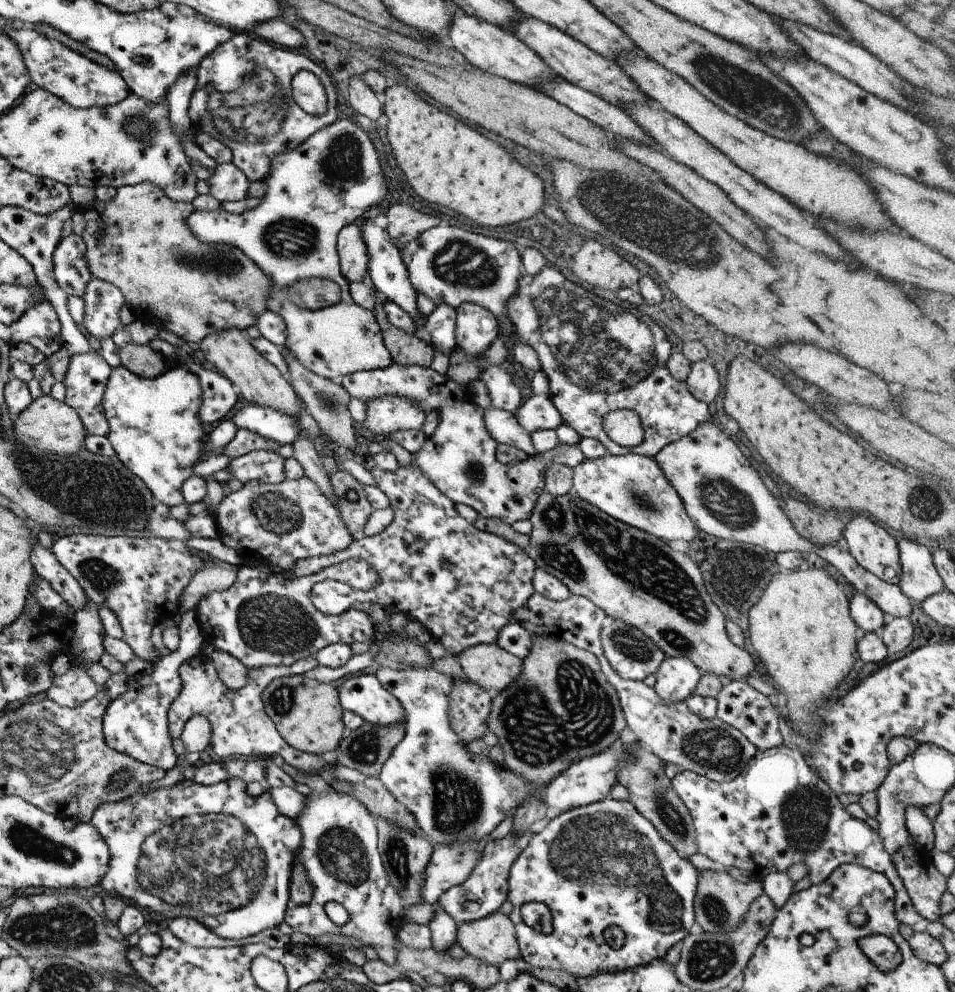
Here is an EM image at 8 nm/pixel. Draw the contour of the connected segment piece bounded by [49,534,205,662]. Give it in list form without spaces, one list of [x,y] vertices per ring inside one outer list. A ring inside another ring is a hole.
[[[76,534],[58,538],[49,549],[53,557],[69,572],[78,583],[78,587],[97,607],[109,608],[123,631],[121,639],[134,650],[137,658],[145,662],[155,662],[160,658],[158,652],[151,645],[149,636],[155,624],[164,623],[164,620],[177,614],[179,610],[179,596],[185,585],[197,570],[205,567],[203,559],[197,554],[189,552],[189,542],[161,537],[105,537]]]

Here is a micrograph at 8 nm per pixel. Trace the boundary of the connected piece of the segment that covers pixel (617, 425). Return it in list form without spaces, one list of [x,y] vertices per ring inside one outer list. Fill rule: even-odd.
[[[617,409],[603,415],[602,427],[611,442],[632,449],[643,440],[643,429],[635,411]]]

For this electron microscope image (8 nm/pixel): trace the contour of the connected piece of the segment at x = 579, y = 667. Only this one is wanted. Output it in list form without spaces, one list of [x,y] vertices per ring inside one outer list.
[[[553,635],[533,636],[529,652],[521,659],[521,668],[520,673],[504,689],[491,696],[489,715],[487,720],[485,720],[485,724],[487,731],[497,737],[497,743],[501,747],[501,751],[503,751],[503,767],[517,772],[517,776],[521,776],[523,780],[533,784],[533,790],[537,790],[537,794],[541,794],[541,788],[549,780],[553,780],[557,774],[564,772],[571,764],[575,764],[575,762],[587,758],[587,756],[605,752],[607,747],[618,738],[619,732],[625,728],[626,722],[615,689],[607,682],[605,675],[601,672],[598,660],[589,651],[577,648],[570,642],[561,640]]]

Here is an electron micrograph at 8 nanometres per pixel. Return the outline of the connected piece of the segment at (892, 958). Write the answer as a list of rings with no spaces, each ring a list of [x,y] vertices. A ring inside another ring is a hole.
[[[869,935],[857,941],[858,948],[879,972],[891,972],[900,962],[896,944],[883,935]]]

